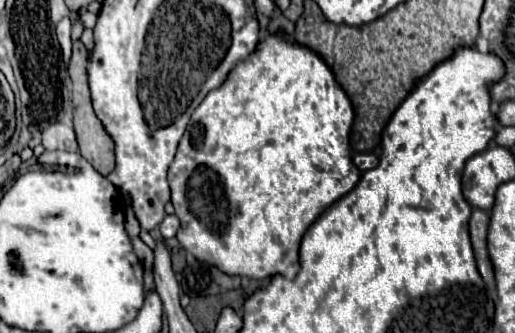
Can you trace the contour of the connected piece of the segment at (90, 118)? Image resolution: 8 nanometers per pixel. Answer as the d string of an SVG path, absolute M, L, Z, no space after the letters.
M74 43L72 47L72 57L68 63L68 75L72 79L72 105L74 105L74 131L76 131L76 139L78 139L78 147L82 157L100 173L100 175L108 175L114 169L114 145L110 141L110 137L106 135L106 131L102 129L102 123L98 121L98 117L92 111L92 103L90 103L90 91L88 91L88 81L86 81L86 65L88 65L88 51L82 43Z

